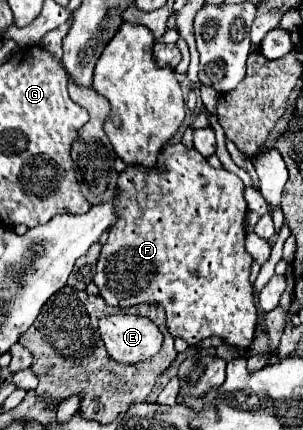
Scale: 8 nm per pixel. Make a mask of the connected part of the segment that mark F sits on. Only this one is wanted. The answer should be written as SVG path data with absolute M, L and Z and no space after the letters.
M167 144L153 168L145 166L127 166L125 172L119 174L119 222L109 230L107 244L101 248L101 256L97 262L97 274L93 282L99 286L99 294L105 298L109 306L115 308L129 308L133 304L149 302L149 304L161 304L167 312L167 330L173 338L183 338L189 346L201 342L203 338L209 336L219 336L225 344L239 352L247 352L251 346L251 340L255 336L255 324L257 324L257 306L255 306L255 296L253 296L253 284L249 282L251 274L251 264L253 256L245 250L245 236L247 236L247 202L245 202L245 184L237 174L227 172L225 168L213 168L205 156L199 156L195 148L187 148L185 144Z

